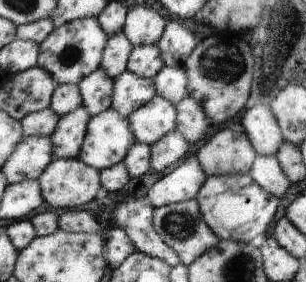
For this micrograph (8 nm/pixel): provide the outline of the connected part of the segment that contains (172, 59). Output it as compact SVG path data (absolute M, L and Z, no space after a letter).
M170 20L161 41L157 43L164 66L185 67L185 63L196 49L196 36L188 26Z

